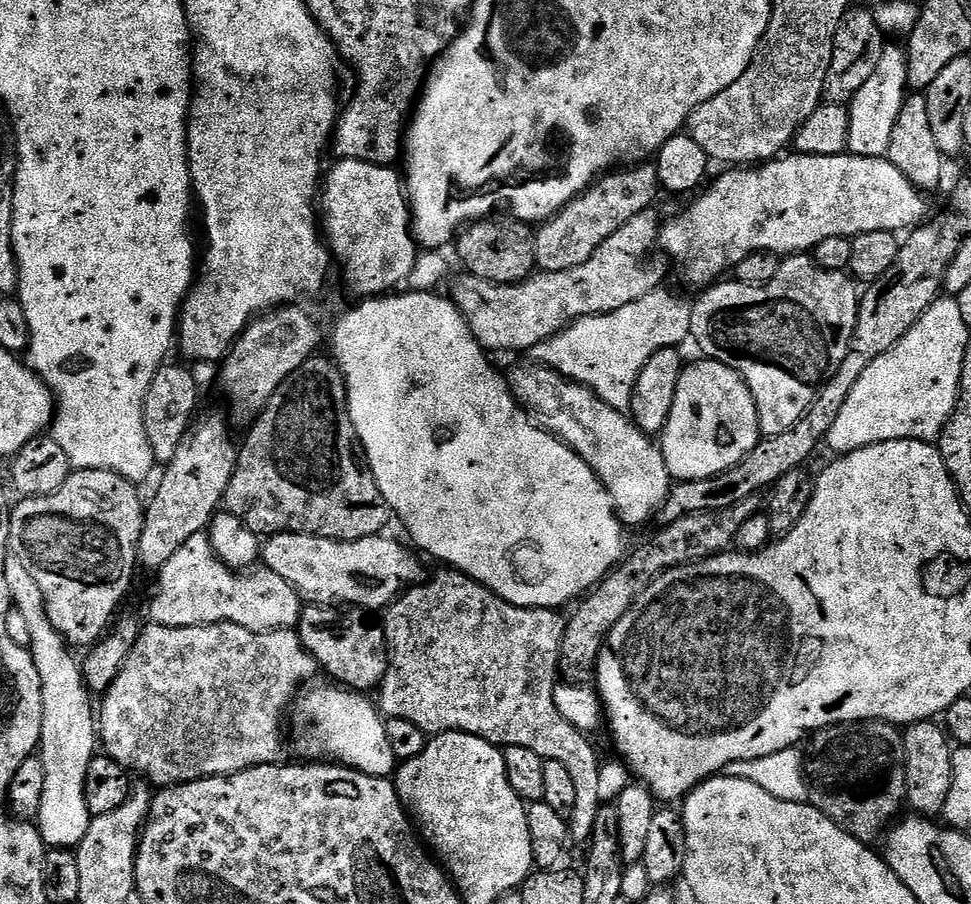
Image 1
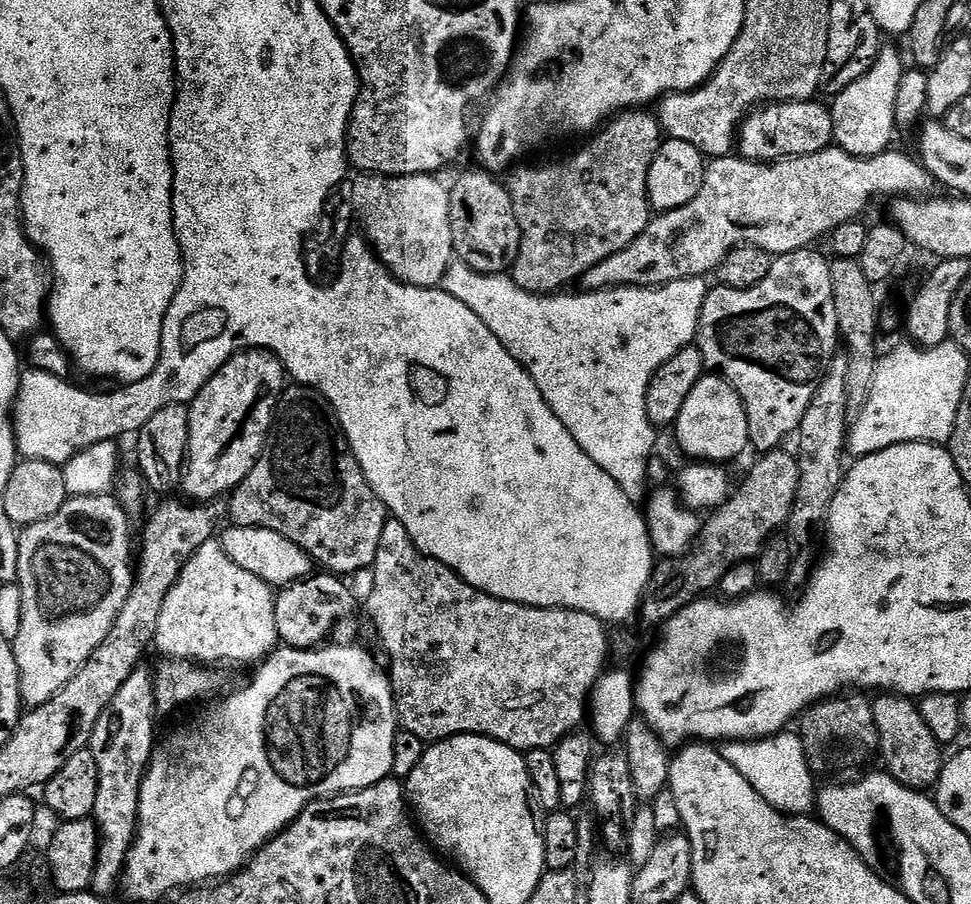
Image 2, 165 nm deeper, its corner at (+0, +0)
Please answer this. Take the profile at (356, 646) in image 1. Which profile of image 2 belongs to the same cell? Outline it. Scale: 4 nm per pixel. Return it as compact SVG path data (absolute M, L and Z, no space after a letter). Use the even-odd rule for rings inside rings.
M313 574L275 593L274 619L279 643L290 648L318 648L329 639L336 624L356 612L356 596L336 574Z

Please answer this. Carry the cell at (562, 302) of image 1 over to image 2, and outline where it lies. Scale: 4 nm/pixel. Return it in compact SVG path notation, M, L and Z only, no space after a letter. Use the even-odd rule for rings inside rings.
M833 146L822 150L818 154L806 154L805 156L793 156L787 160L773 160L771 162L761 162L758 160L745 160L739 154L729 154L726 156L715 157L704 169L704 181L702 182L702 190L698 190L698 194L690 202L686 202L686 206L678 206L678 210L670 210L669 212L661 212L653 215L652 221L646 226L646 230L642 234L638 234L638 238L634 238L634 242L630 242L630 246L626 246L626 250L622 250L618 254L614 254L610 258L606 258L606 262L598 262L598 266L591 268L582 278L582 284L585 289L599 290L602 288L656 288L660 284L669 284L670 282L678 282L686 278L694 278L695 276L707 277L708 272L715 273L719 269L720 264L733 252L739 248L741 244L753 244L756 248L761 248L767 252L771 252L773 257L785 256L791 252L805 251L815 242L819 236L827 237L835 228L842 226L842 222L847 220L855 220L863 217L864 211L868 208L868 203L875 198L876 195L888 196L887 198L924 198L929 194L937 191L938 185L934 177L928 173L924 165L919 159L907 156L904 152L896 152L889 150L878 154L876 157L854 157L850 153L845 152L839 146Z

